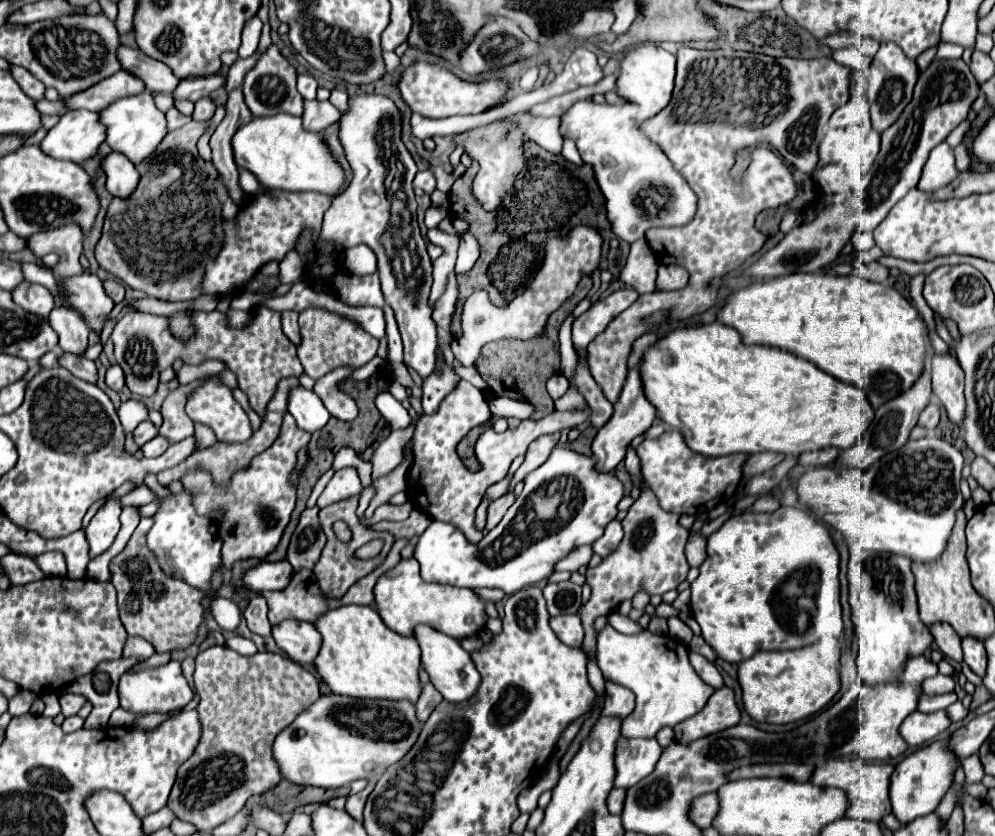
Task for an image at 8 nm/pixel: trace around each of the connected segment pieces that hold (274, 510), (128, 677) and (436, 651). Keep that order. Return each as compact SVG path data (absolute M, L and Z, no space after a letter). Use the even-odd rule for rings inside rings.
M284 413L280 437L274 441L274 445L268 451L254 457L246 469L236 471L228 483L224 485L216 483L214 477L200 467L196 471L186 473L180 479L184 487L198 491L196 495L198 513L202 517L216 521L218 525L218 533L222 537L224 569L232 569L236 561L244 561L252 557L262 561L266 555L270 555L276 549L296 503L296 489L290 485L288 479L296 465L296 453L304 445L308 445L308 441L310 441L310 433L298 429L298 425L292 421L292 415Z
M168 661L166 665L152 667L152 669L138 669L138 671L126 671L120 677L120 687L118 687L118 697L120 697L120 707L136 713L136 715L148 715L148 713L168 713L174 709L182 709L188 705L194 697L184 673L180 661Z
M416 625L414 629L414 639L418 641L422 649L422 667L430 677L430 683L442 693L444 699L452 703L460 703L468 697L472 697L480 685L480 673L472 665L470 653L460 647L460 643L444 633L436 633L436 629L428 625Z

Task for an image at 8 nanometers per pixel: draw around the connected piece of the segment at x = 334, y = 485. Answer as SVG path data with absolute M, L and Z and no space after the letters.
M344 467L334 473L330 483L326 485L324 493L318 499L318 507L328 507L332 501L342 501L344 497L358 495L362 491L358 471L354 467Z

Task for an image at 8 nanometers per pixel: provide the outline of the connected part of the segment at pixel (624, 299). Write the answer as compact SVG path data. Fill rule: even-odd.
M620 289L608 295L606 299L600 299L592 303L592 307L582 313L572 323L572 339L576 347L588 347L588 343L600 335L608 323L618 317L626 307L630 307L638 299L638 293L634 289Z

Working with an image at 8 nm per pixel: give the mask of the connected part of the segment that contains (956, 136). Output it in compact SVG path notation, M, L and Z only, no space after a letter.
M962 121L952 133L950 133L950 137L946 137L946 143L950 145L950 147L956 147L956 145L960 145L962 143L962 137L964 137L964 133L968 131L968 127L970 127L970 123L968 121Z

